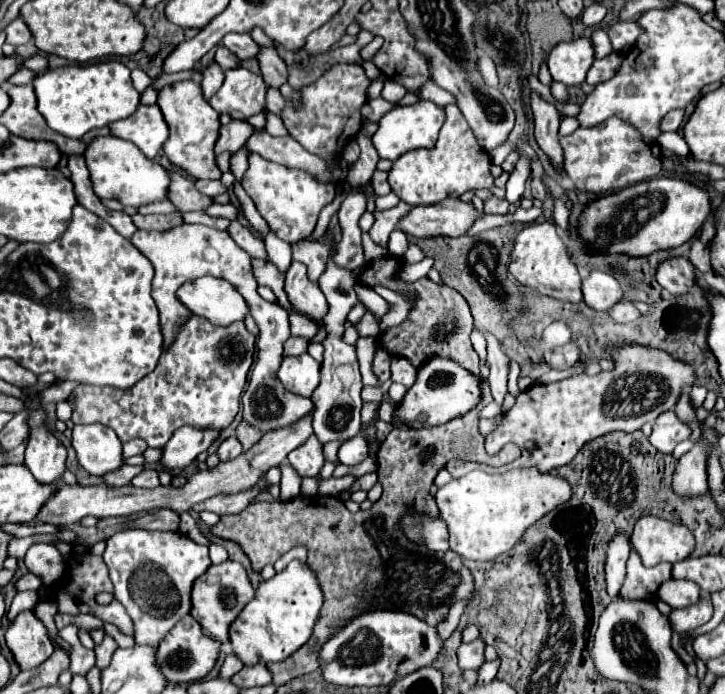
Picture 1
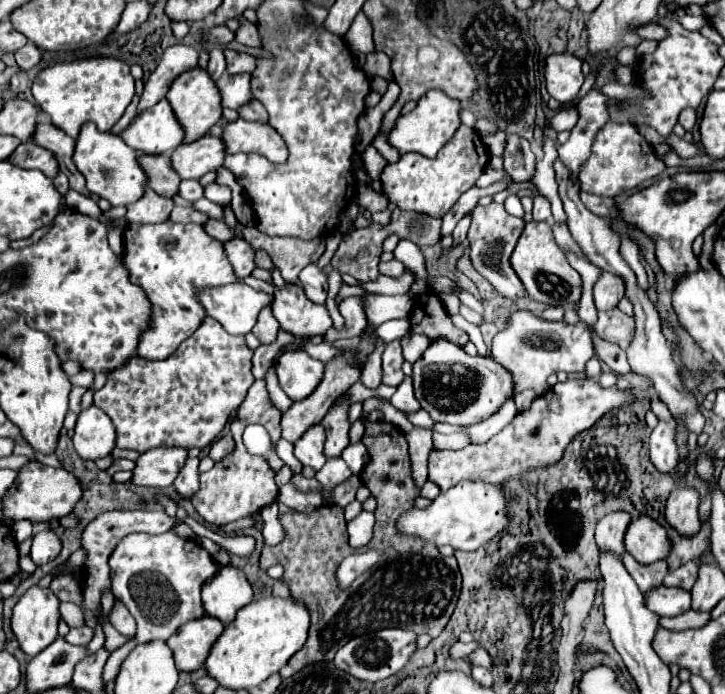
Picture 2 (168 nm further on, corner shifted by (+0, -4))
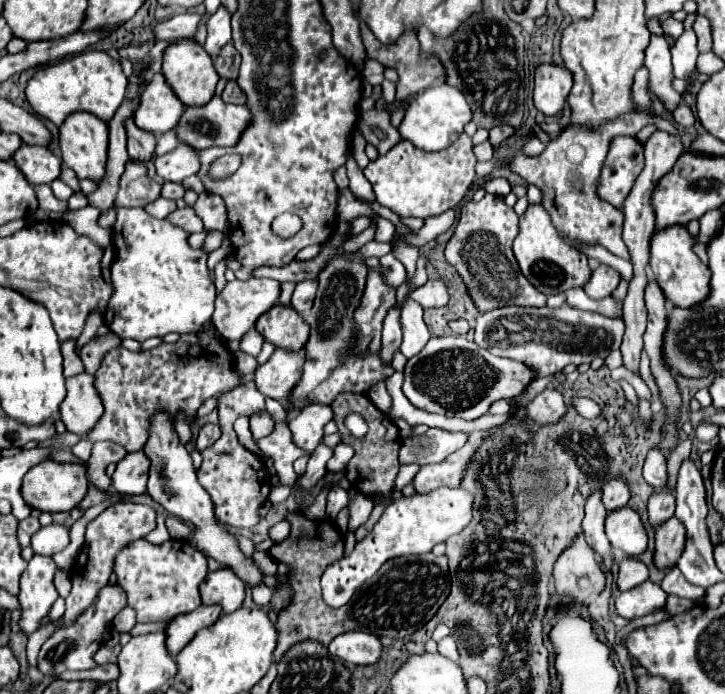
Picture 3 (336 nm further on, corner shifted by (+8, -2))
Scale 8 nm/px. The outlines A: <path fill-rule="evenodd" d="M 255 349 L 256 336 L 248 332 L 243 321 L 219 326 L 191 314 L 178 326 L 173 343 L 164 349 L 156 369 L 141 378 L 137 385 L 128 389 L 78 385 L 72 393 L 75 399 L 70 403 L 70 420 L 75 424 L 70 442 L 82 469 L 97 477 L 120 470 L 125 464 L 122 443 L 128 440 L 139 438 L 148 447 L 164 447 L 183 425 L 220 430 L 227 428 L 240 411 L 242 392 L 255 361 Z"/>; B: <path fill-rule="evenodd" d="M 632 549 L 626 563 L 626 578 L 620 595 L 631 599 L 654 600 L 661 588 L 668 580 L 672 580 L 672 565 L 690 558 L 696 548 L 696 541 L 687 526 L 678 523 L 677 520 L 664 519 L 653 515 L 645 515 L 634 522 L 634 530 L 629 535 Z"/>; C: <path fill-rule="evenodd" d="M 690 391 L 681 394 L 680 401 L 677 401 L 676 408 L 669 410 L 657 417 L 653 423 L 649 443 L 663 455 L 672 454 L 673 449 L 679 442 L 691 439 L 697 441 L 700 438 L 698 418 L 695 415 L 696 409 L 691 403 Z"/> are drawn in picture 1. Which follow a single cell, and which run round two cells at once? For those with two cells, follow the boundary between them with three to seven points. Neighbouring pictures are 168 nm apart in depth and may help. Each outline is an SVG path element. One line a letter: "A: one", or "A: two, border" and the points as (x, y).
A: two, border (75, 425), (100, 422), (103, 425), (107, 425), (116, 434), (121, 443)
B: two, border (633, 547), (644, 565), (657, 565), (663, 561), (667, 561), (671, 565)
C: two, border (674, 410), (679, 417), (690, 425), (690, 437)

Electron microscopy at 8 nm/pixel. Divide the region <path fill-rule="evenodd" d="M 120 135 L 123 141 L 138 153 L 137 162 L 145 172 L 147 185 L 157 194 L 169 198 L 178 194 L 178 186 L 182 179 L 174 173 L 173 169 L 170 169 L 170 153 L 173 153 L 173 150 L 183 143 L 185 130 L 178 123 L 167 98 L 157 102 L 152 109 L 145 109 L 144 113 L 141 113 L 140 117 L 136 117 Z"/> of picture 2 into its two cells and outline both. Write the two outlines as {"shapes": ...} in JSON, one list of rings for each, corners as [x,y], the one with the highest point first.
{"shapes":[[[[165,97],[152,109],[145,109],[120,135],[137,153],[170,154],[183,143],[185,130]]],[[[138,153],[137,162],[145,172],[147,185],[157,194],[169,198],[178,194],[182,179],[170,169],[170,154]]]]}

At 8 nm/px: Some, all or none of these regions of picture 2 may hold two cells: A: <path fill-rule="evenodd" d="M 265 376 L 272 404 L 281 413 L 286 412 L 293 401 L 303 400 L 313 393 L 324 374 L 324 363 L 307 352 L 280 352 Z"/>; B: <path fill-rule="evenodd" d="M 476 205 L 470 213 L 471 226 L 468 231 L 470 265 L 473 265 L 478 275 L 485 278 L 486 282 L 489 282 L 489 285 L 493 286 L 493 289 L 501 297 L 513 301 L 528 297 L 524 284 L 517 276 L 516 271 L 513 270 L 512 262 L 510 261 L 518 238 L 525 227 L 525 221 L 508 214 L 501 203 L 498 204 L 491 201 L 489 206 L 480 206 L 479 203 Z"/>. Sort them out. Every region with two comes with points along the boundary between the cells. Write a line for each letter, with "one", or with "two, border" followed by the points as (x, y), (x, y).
A: two, border (273, 366), (278, 386), (292, 401)
B: one

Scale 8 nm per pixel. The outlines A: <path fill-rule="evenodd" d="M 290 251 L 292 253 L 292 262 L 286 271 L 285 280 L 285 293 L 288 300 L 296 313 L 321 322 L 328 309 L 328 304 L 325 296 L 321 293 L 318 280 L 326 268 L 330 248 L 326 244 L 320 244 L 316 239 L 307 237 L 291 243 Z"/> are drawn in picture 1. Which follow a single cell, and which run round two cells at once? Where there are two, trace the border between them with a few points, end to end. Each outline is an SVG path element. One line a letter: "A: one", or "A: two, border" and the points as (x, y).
A: two, border (292, 260), (300, 261), (306, 267), (307, 275), (312, 280), (317, 281)

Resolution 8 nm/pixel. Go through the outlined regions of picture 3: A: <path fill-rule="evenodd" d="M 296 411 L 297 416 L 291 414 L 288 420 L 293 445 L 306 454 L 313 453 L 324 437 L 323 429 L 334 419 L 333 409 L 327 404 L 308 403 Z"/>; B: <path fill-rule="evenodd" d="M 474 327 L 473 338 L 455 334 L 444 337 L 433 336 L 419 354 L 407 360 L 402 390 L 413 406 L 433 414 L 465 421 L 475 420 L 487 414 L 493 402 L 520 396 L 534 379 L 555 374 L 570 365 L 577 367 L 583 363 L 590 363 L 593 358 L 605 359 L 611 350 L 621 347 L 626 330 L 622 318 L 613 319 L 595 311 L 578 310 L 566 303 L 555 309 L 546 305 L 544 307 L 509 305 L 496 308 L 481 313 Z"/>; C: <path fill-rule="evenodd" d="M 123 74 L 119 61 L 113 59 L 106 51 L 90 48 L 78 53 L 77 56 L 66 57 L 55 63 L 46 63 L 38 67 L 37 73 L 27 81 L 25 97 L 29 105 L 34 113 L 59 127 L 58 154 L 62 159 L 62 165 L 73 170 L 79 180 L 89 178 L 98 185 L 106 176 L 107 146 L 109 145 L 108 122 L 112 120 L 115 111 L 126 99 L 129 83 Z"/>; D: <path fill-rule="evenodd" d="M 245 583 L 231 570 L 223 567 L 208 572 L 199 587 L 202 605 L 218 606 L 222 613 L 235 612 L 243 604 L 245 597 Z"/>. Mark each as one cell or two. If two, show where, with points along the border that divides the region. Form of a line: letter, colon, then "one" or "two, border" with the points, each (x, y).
A: one
B: two, border (473, 338), (476, 343), (494, 354), (521, 361), (532, 371), (534, 378)
C: two, border (107, 123), (87, 111), (73, 111), (59, 127)
D: one

